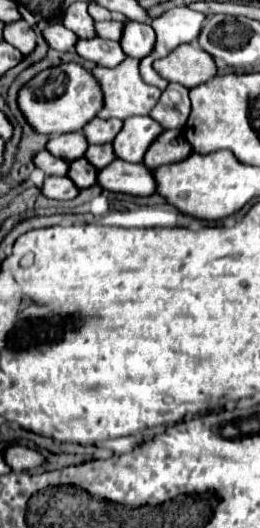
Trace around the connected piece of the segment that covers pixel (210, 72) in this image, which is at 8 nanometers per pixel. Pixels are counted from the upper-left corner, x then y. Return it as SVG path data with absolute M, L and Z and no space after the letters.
M185 44L173 50L169 58L157 60L157 72L169 82L195 88L217 76L217 64L211 54L201 50L201 46Z

